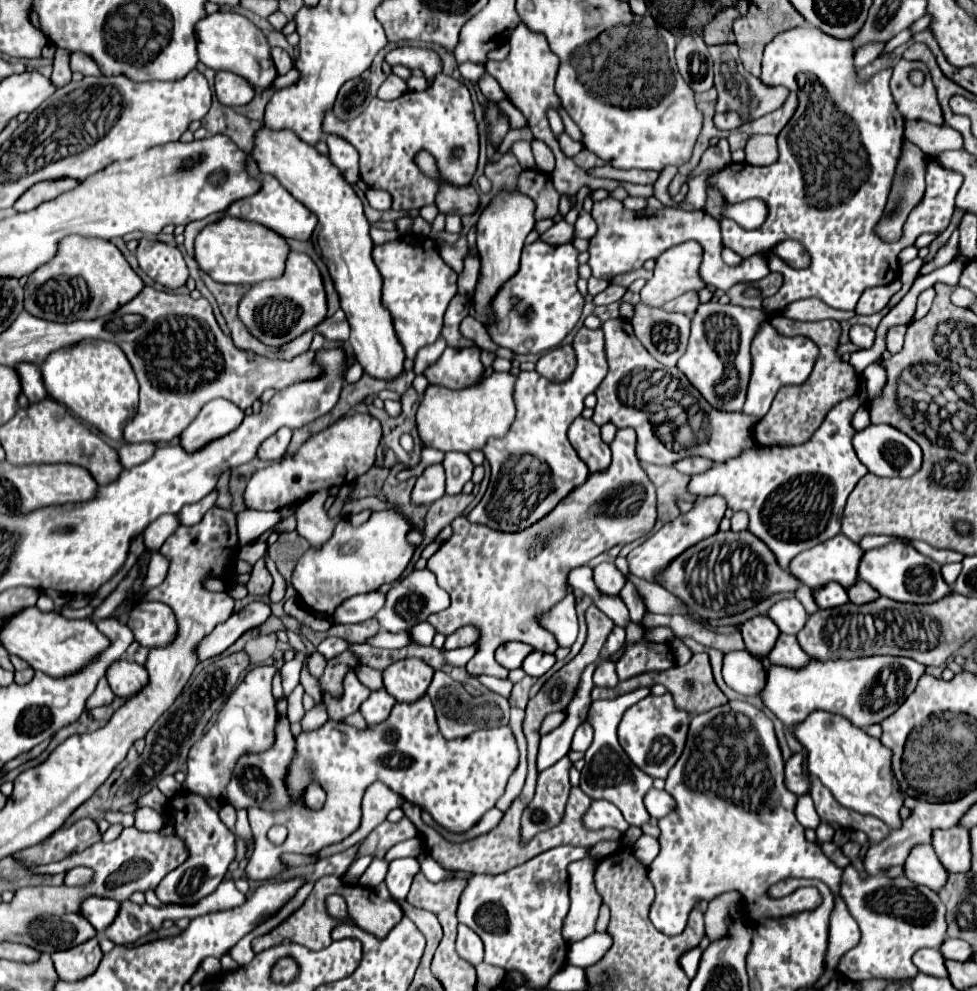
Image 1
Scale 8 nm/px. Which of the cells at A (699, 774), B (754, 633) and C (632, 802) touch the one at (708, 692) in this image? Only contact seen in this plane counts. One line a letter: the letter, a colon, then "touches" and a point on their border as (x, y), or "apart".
A: touches (709, 709)
B: apart
C: touches (622, 694)

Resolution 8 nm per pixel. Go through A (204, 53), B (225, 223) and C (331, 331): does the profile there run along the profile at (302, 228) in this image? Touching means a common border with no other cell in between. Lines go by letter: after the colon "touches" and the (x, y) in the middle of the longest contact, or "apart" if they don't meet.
A: apart
B: touches (257, 223)
C: apart

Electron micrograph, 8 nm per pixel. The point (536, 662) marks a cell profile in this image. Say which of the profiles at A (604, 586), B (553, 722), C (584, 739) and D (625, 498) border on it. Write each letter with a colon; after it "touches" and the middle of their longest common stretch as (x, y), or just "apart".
A: apart
B: apart
C: apart
D: touches (543, 651)

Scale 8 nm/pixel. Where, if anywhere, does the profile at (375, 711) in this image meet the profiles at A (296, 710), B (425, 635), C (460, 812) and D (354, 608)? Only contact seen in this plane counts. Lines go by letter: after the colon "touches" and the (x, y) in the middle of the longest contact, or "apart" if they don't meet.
A: apart
B: apart
C: touches (383, 719)
D: apart

